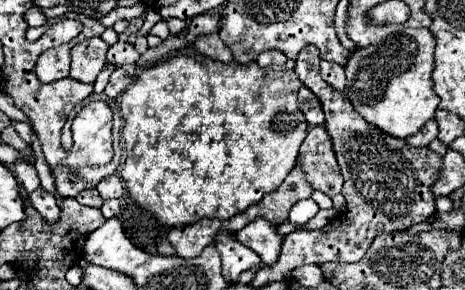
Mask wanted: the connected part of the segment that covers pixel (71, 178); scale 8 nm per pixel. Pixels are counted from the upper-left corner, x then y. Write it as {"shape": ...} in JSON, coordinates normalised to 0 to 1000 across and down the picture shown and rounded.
{"shape":[[[196,324],[191,338],[213,338],[213,345],[226,345],[243,393],[247,393],[247,455],[243,455],[243,510],[247,510],[247,538],[234,566],[226,572],[204,572],[204,579],[123,579],[114,586],[114,614],[118,614],[118,648],[123,662],[144,683],[161,683],[170,662],[187,655],[187,648],[204,648],[226,607],[234,600],[247,600],[252,572],[260,566],[260,503],[256,503],[256,434],[260,434],[260,400],[256,400],[256,372],[252,372],[252,352],[230,338],[226,324]]]}

